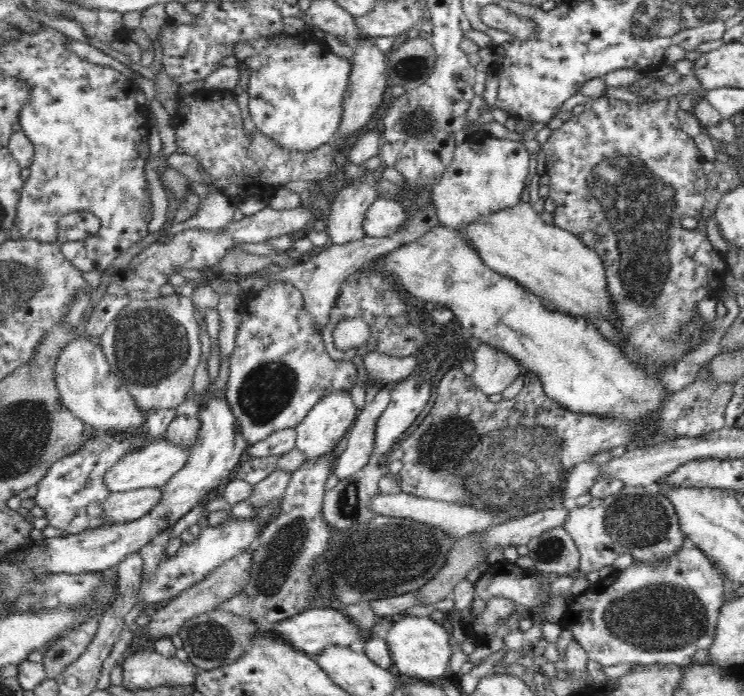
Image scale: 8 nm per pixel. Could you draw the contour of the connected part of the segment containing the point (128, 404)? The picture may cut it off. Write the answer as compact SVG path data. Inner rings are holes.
M87 335L77 336L68 342L54 364L54 381L62 405L72 415L96 429L116 432L133 432L145 426L144 416L135 404L128 387L114 374L99 344L93 344Z

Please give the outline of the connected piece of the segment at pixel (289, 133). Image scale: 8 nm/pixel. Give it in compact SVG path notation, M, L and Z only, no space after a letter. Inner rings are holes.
M308 26L298 35L288 35L280 32L266 38L240 40L232 46L234 58L240 65L250 69L248 82L249 116L255 122L257 132L267 135L274 142L281 144L287 150L308 152L326 143L331 143L337 136L343 117L344 93L350 84L352 60L337 55L330 50L322 38L316 38Z

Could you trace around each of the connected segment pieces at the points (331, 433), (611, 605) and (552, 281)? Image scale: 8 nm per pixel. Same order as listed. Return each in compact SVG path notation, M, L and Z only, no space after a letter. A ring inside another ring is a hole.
M332 390L308 412L304 421L294 428L297 435L296 449L304 452L306 459L316 459L335 446L332 444L348 435L348 430L357 421L359 409L354 405L350 390Z
M683 546L675 552L673 556L670 556L664 561L638 561L635 560L630 566L622 570L614 570L612 573L604 578L601 578L598 582L591 585L590 588L586 589L583 593L573 597L573 601L567 604L562 618L558 622L559 625L572 633L574 640L584 647L584 650L588 653L590 660L595 660L602 666L614 666L618 664L677 664L678 666L688 666L690 662L693 662L694 652L698 648L708 648L714 640L714 634L716 634L716 624L719 616L721 606L724 602L724 592L722 591L722 580L720 574L716 571L716 567L710 563L710 560L706 558L705 554L701 550L697 550L692 546Z
M520 200L514 207L482 214L480 218L453 229L472 245L489 269L513 278L538 297L554 302L562 312L574 317L591 314L608 318L611 306L606 295L606 270L600 256L575 234L544 223L537 206Z

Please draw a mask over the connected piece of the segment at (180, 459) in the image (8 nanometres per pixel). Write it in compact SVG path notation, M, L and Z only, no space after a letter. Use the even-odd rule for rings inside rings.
M170 440L154 441L149 446L143 446L137 451L122 458L116 466L106 474L106 485L114 492L127 492L147 487L164 487L180 470L187 466L192 456L192 447L182 447Z

